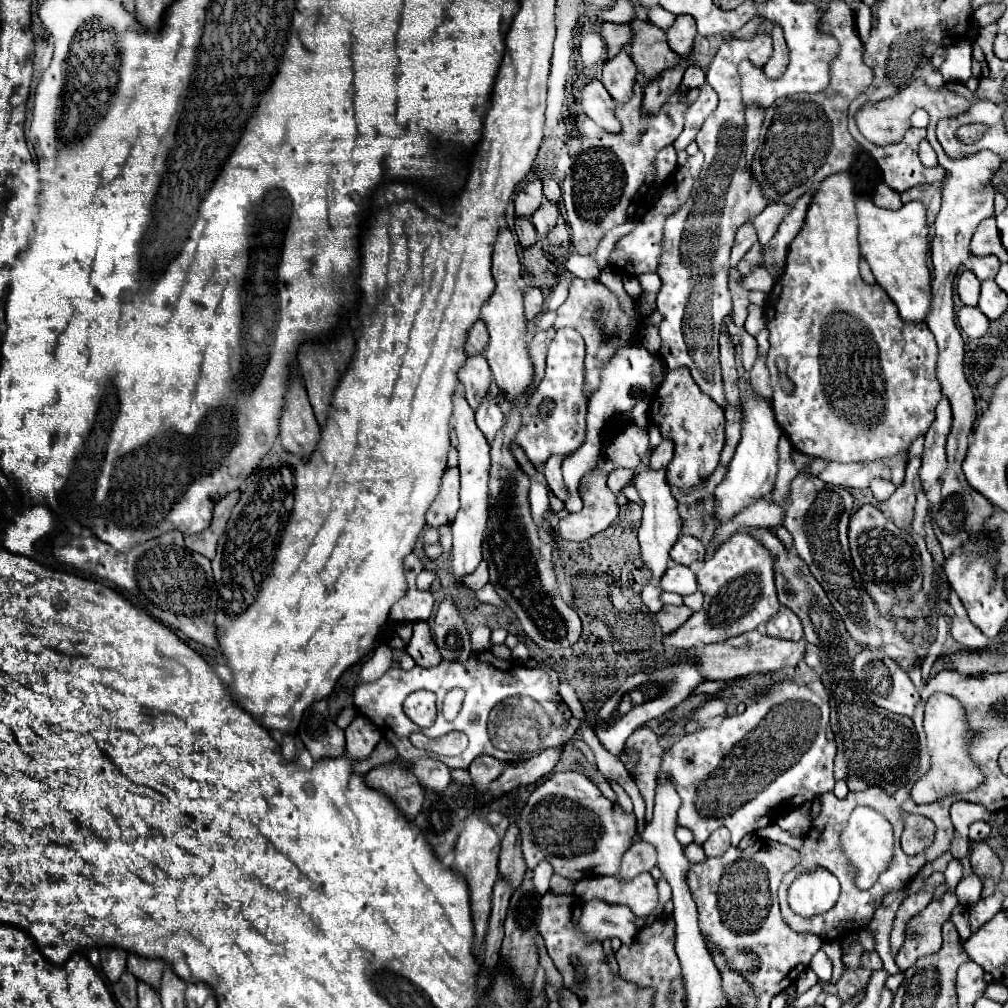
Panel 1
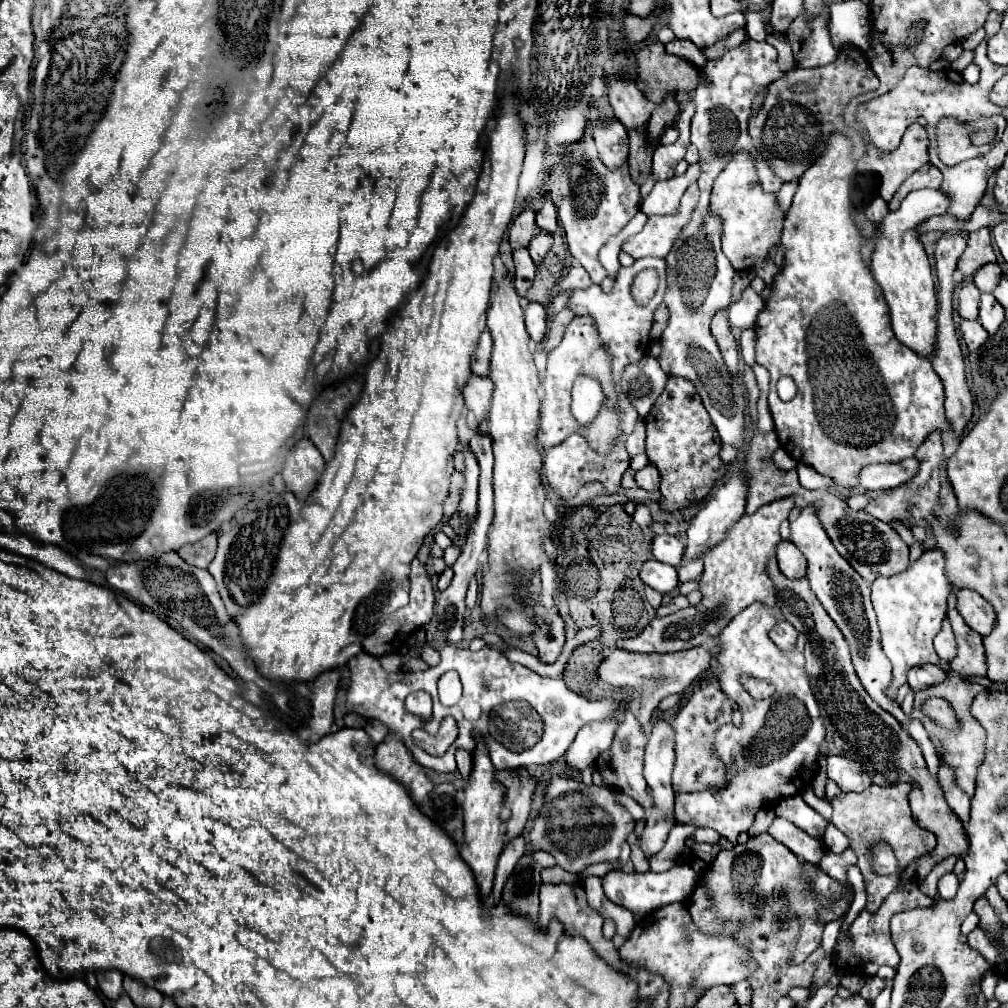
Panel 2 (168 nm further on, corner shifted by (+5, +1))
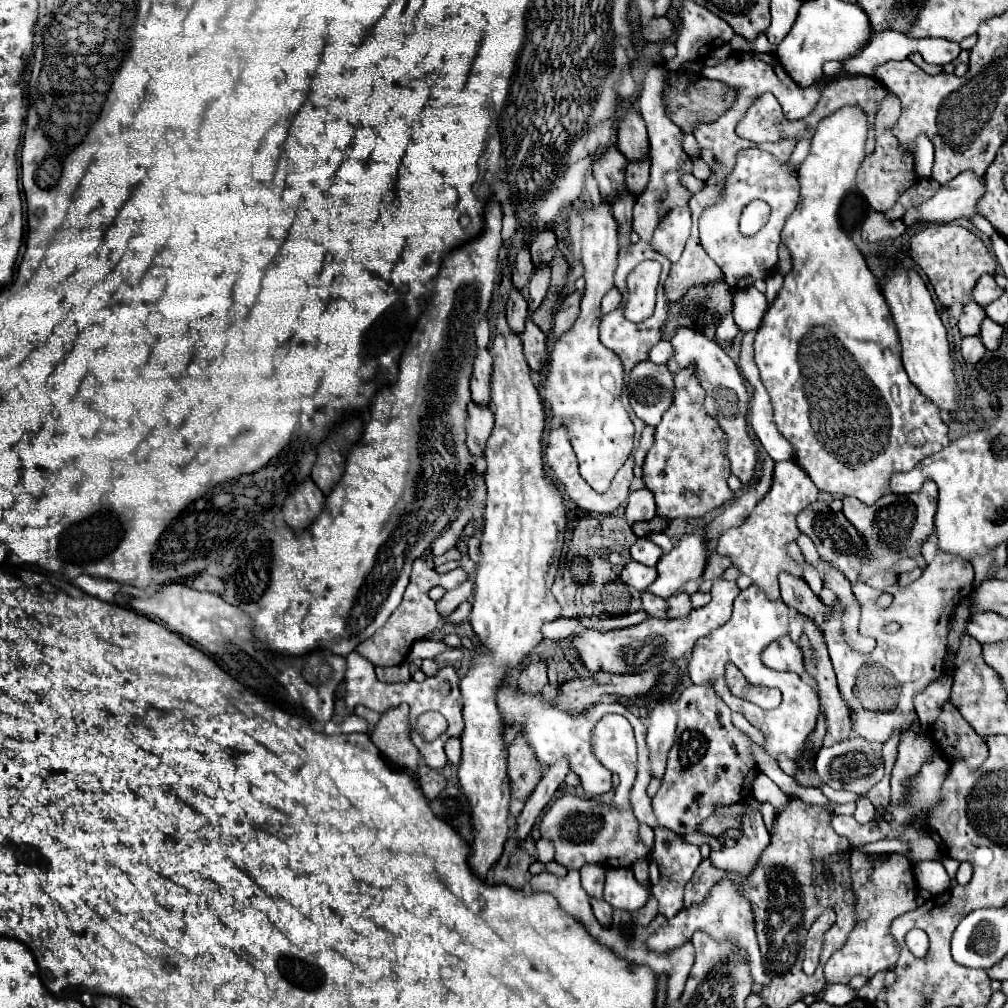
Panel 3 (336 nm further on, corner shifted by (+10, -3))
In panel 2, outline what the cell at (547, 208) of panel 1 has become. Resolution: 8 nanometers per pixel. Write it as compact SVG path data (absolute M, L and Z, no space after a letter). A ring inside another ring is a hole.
M536 228L536 236L532 238L530 248L528 248L530 258L536 262L536 266L538 266L538 264L542 264L542 260L544 260L544 256L546 256L546 252L548 252L550 248L552 248L552 234L548 234L548 232L544 232L544 230Z

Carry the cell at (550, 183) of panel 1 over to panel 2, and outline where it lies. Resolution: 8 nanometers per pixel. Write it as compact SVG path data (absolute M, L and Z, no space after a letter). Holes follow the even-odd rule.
M546 200L542 210L536 214L536 224L538 228L546 228L546 232L554 232L558 228L558 220L556 220L556 208L552 204L552 200Z

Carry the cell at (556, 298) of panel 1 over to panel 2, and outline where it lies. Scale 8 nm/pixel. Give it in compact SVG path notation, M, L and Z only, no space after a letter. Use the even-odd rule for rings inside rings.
M574 266L568 270L566 276L562 276L562 280L558 280L554 292L564 292L564 290L574 290L574 288L588 288L592 284L588 272L582 266Z

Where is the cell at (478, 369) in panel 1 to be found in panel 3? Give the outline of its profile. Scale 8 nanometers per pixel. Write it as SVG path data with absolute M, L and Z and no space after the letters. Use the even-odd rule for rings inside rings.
M471 402L467 406L469 420L467 420L467 448L473 456L481 454L485 448L485 442L493 428L493 412L487 404L475 404Z

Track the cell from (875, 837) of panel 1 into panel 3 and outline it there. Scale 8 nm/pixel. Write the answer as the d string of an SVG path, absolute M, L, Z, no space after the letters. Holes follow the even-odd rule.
M861 850L851 852L851 886L855 894L855 928L851 930L843 948L833 952L833 956L825 962L825 980L827 984L847 984L855 974L873 978L877 972L893 970L897 962L897 944L893 944L893 936L889 932L889 924L893 918L911 912L917 908L917 880L913 872L913 864L903 854L891 854L887 862L871 862L873 854L865 854Z

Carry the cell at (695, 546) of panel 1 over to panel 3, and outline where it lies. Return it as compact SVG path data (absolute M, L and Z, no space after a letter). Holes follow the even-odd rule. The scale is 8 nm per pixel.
M639 538L631 546L631 556L633 556L633 560L637 560L645 566L657 566L659 558L663 556L663 550L657 544L653 544L649 538Z

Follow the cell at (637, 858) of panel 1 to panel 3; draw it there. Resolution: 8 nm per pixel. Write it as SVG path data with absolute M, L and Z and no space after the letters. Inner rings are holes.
M687 686L675 710L679 714L675 744L661 788L653 796L653 812L659 826L675 834L689 834L717 808L741 802L751 794L757 764L749 750L749 736L733 726L731 710L711 686Z

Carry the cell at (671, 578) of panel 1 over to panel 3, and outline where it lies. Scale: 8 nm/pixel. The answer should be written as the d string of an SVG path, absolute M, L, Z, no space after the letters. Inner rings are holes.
M629 562L623 572L621 572L621 580L633 588L637 588L639 592L647 590L655 580L657 580L657 570L643 566L639 562Z

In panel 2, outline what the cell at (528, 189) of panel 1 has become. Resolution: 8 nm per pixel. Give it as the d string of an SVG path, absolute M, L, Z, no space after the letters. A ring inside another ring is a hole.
M522 210L520 216L512 222L508 240L512 248L528 248L532 236L534 236L534 210Z

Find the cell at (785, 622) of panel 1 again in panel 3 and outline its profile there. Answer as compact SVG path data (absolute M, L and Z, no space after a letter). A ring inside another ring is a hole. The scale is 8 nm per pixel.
M783 636L783 638L771 642L765 648L765 652L761 654L761 660L769 668L789 670L789 672L803 674L803 656L801 656L801 650L799 650L799 646L789 636Z

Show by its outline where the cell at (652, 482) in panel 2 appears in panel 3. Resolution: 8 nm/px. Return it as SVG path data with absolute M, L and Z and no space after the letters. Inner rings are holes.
M649 488L631 492L625 514L627 514L629 524L639 522L639 520L653 520L657 516L657 506L655 506L653 492Z

